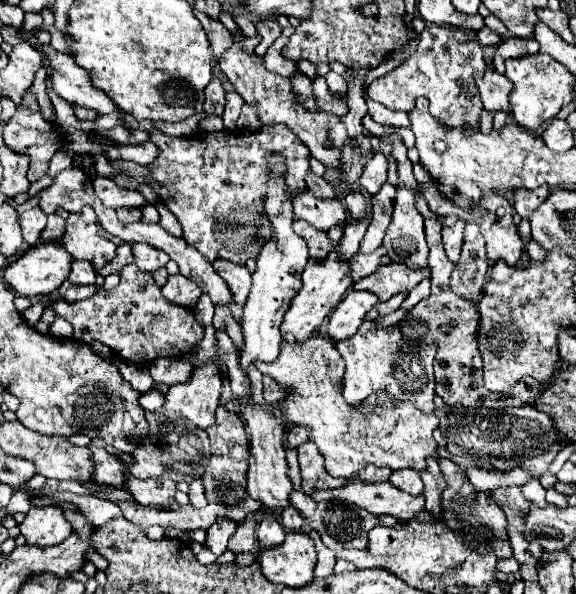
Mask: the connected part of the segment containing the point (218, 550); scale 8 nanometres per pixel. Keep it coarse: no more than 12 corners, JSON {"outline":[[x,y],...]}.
{"outline":[[217,518],[207,530],[201,546],[191,546],[199,554],[207,548],[215,556],[227,550],[227,540],[235,532],[235,522]]}

